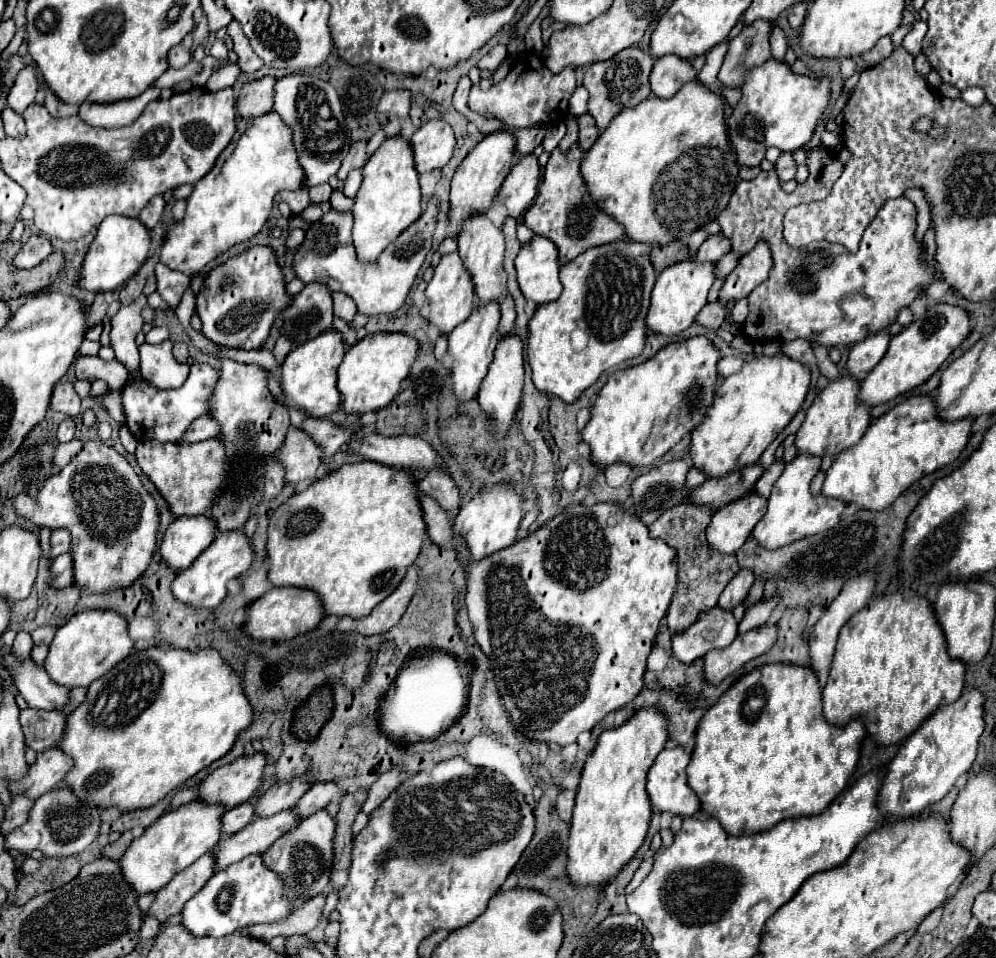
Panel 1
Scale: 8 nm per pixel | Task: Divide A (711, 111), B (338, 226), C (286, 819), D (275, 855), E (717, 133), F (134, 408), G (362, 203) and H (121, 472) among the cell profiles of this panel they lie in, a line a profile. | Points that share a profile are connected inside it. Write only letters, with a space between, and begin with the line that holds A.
A E
B
C
D
F
G
H

